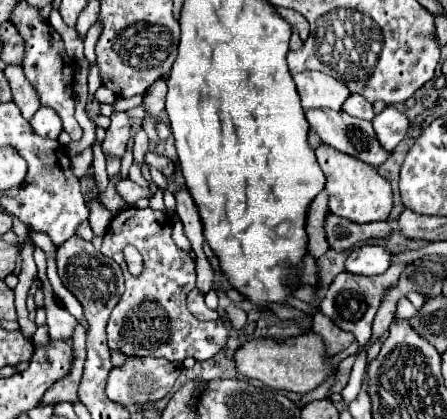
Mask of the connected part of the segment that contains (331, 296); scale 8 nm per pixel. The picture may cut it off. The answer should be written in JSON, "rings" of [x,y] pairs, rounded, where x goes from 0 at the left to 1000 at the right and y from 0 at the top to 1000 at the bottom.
{"rings":[[[881,628],[864,652],[841,656],[841,661],[805,661],[805,656],[787,656],[787,652],[770,647],[770,652],[752,656],[747,671],[738,675],[725,714],[716,718],[716,742],[725,752],[734,752],[761,785],[787,795],[810,833],[832,800],[832,766],[837,766],[837,752],[850,733],[859,690],[877,690],[890,671],[890,656],[897,656],[904,642],[908,642],[908,632]]]}

